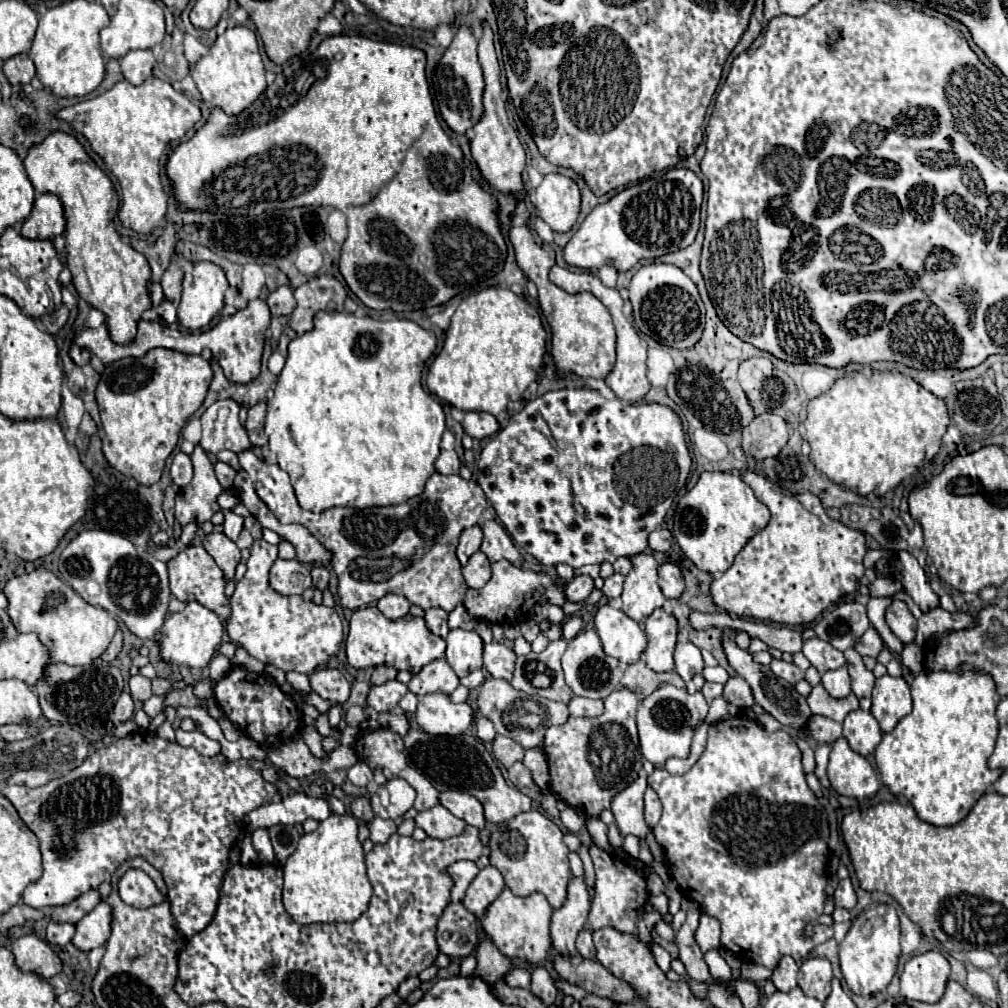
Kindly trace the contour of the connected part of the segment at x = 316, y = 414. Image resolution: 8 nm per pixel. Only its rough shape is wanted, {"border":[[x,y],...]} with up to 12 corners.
{"border":[[315,314],[265,434],[299,506],[419,496],[431,330]]}

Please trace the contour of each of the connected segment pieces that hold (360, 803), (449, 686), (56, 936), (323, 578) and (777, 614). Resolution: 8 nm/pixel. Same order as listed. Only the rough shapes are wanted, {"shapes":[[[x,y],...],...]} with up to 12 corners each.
{"shapes":[[[363,796],[351,800],[351,814],[367,822],[375,816],[369,800]],[[433,660],[407,686],[417,696],[459,686],[445,660]],[[49,922],[47,942],[65,946],[73,938],[73,924]],[[325,566],[311,570],[313,586],[329,588],[331,572]],[[767,478],[769,524],[711,582],[727,614],[811,624],[855,592],[863,532]]]}

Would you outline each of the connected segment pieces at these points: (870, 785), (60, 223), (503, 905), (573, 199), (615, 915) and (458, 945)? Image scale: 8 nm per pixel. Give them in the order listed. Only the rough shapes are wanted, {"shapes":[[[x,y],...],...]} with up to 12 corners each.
{"shapes":[[[845,738],[831,748],[827,776],[837,794],[873,798],[873,766]],[[37,194],[21,234],[51,240],[65,232],[55,194]],[[509,888],[481,926],[507,958],[549,958],[553,908]],[[547,174],[531,192],[553,232],[569,232],[579,216],[579,188]],[[589,846],[597,876],[589,922],[633,934],[645,876]],[[451,902],[437,926],[439,950],[455,960],[479,944],[479,920]]]}

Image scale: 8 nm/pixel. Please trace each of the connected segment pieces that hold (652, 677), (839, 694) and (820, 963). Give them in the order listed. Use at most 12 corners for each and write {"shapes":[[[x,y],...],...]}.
{"shapes":[[[643,660],[629,664],[623,688],[649,696],[663,684],[685,688],[677,672],[653,672]],[[847,668],[829,670],[821,676],[823,688],[833,698],[851,692]],[[809,958],[799,968],[807,996],[825,1000],[831,992],[831,962]]]}

